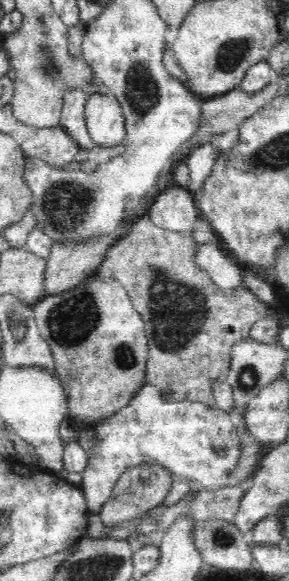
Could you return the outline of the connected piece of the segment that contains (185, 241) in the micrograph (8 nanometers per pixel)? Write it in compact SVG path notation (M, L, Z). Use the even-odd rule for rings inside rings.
M146 214L135 220L131 228L127 231L126 235L119 237L117 241L107 250L105 259L98 266L97 271L94 275L98 276L99 279L107 281L107 279L116 279L127 291L131 298L134 308L139 311L139 315L143 318L144 330L148 339L148 356L147 356L147 367L146 367L146 384L156 386L160 391L171 390L171 397L169 402L181 402L191 401L203 403L209 407L216 406L216 398L214 395L214 384L216 381L227 381L228 371L230 370L231 361L231 348L234 343L239 340L249 338L249 331L251 331L252 324L256 320L263 319L265 316L271 313L271 306L262 302L256 298L255 294L251 293L251 290L241 287L235 291L235 295L227 294L221 290L221 288L207 275L206 271L203 271L194 262L194 253L196 252L198 243L193 239L193 236L189 232L176 232L170 229L163 229L157 227Z

